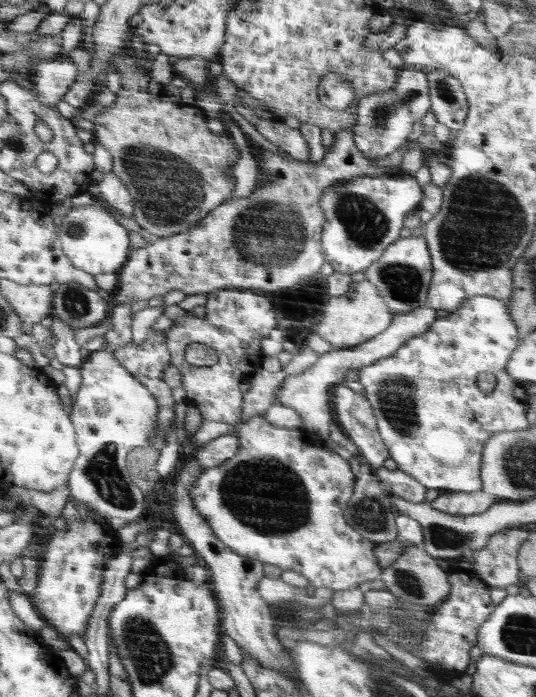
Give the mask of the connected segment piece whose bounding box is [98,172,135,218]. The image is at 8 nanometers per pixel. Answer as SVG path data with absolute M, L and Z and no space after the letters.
M114 172L99 176L98 186L102 198L110 207L118 210L124 218L133 218L135 208L131 194Z

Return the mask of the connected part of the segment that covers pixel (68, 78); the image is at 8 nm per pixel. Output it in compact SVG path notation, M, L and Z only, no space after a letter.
M63 55L59 59L40 63L36 72L33 82L37 96L44 105L52 109L62 105L64 94L72 87L79 73L70 56Z

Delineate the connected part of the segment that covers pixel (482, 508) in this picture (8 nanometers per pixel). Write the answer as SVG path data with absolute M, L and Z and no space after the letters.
M450 492L440 494L429 506L452 516L472 516L488 511L498 501L488 492Z

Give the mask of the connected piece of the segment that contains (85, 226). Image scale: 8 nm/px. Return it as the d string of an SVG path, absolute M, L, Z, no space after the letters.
M96 203L72 208L63 218L59 229L63 252L74 268L91 275L116 273L116 270L122 268L122 264L129 259L130 244L128 244L126 228L122 228L114 220L114 216L110 216L104 208L96 206Z

